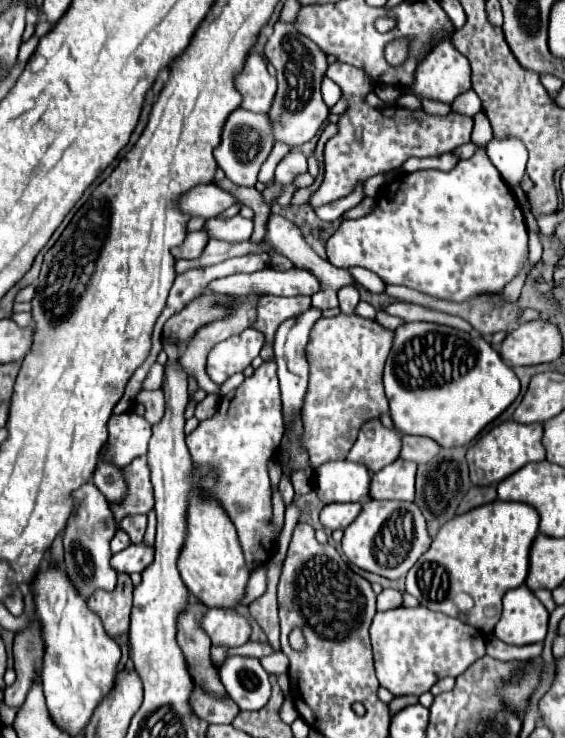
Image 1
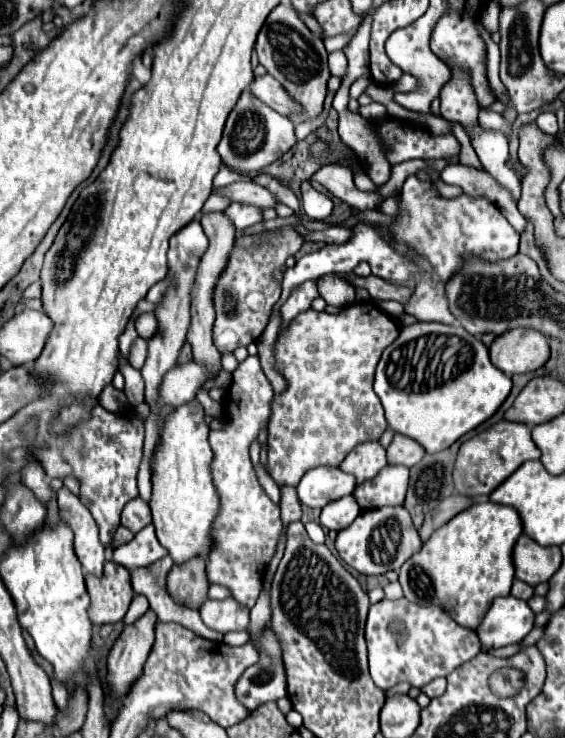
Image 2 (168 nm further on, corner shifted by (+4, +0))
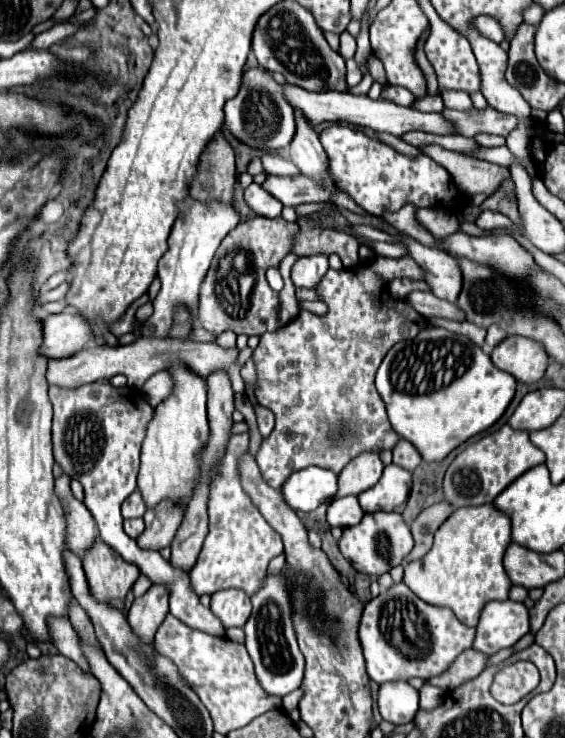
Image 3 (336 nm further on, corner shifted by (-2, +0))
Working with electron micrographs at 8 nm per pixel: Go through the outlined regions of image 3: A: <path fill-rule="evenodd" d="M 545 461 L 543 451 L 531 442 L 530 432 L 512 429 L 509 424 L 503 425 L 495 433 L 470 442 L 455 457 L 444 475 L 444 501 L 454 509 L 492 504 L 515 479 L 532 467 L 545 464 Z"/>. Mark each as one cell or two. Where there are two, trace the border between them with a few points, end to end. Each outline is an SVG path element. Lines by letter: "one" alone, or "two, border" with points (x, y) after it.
A: one

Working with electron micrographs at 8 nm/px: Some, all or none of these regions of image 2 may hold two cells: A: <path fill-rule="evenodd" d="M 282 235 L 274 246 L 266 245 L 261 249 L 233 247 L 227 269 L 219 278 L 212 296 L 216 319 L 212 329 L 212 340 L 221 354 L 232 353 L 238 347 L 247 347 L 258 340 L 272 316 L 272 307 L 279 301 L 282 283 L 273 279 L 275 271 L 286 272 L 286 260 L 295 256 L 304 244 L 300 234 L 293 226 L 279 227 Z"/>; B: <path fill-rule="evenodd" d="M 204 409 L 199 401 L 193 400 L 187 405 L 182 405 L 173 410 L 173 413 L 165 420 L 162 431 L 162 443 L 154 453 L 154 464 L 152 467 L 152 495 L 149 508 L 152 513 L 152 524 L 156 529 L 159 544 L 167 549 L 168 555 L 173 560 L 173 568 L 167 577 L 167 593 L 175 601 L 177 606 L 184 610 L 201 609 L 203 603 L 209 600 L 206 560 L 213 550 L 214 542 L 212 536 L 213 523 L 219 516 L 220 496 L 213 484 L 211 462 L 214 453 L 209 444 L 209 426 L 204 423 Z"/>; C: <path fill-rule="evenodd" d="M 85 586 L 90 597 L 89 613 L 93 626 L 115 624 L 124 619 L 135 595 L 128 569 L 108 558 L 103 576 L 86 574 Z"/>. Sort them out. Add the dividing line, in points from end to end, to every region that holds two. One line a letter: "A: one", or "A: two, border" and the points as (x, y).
A: one
B: two, border (206, 559), (203, 556), (195, 556), (187, 562), (173, 564)
C: one

